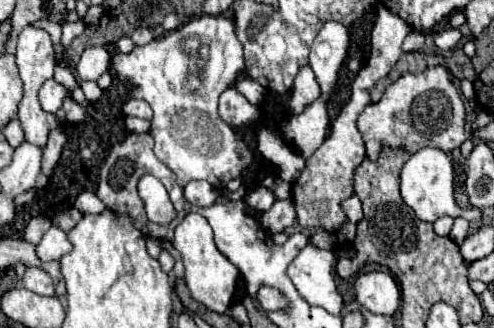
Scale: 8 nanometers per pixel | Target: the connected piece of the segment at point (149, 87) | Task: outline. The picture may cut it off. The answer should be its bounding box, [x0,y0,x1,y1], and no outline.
[112,16,252,190]

